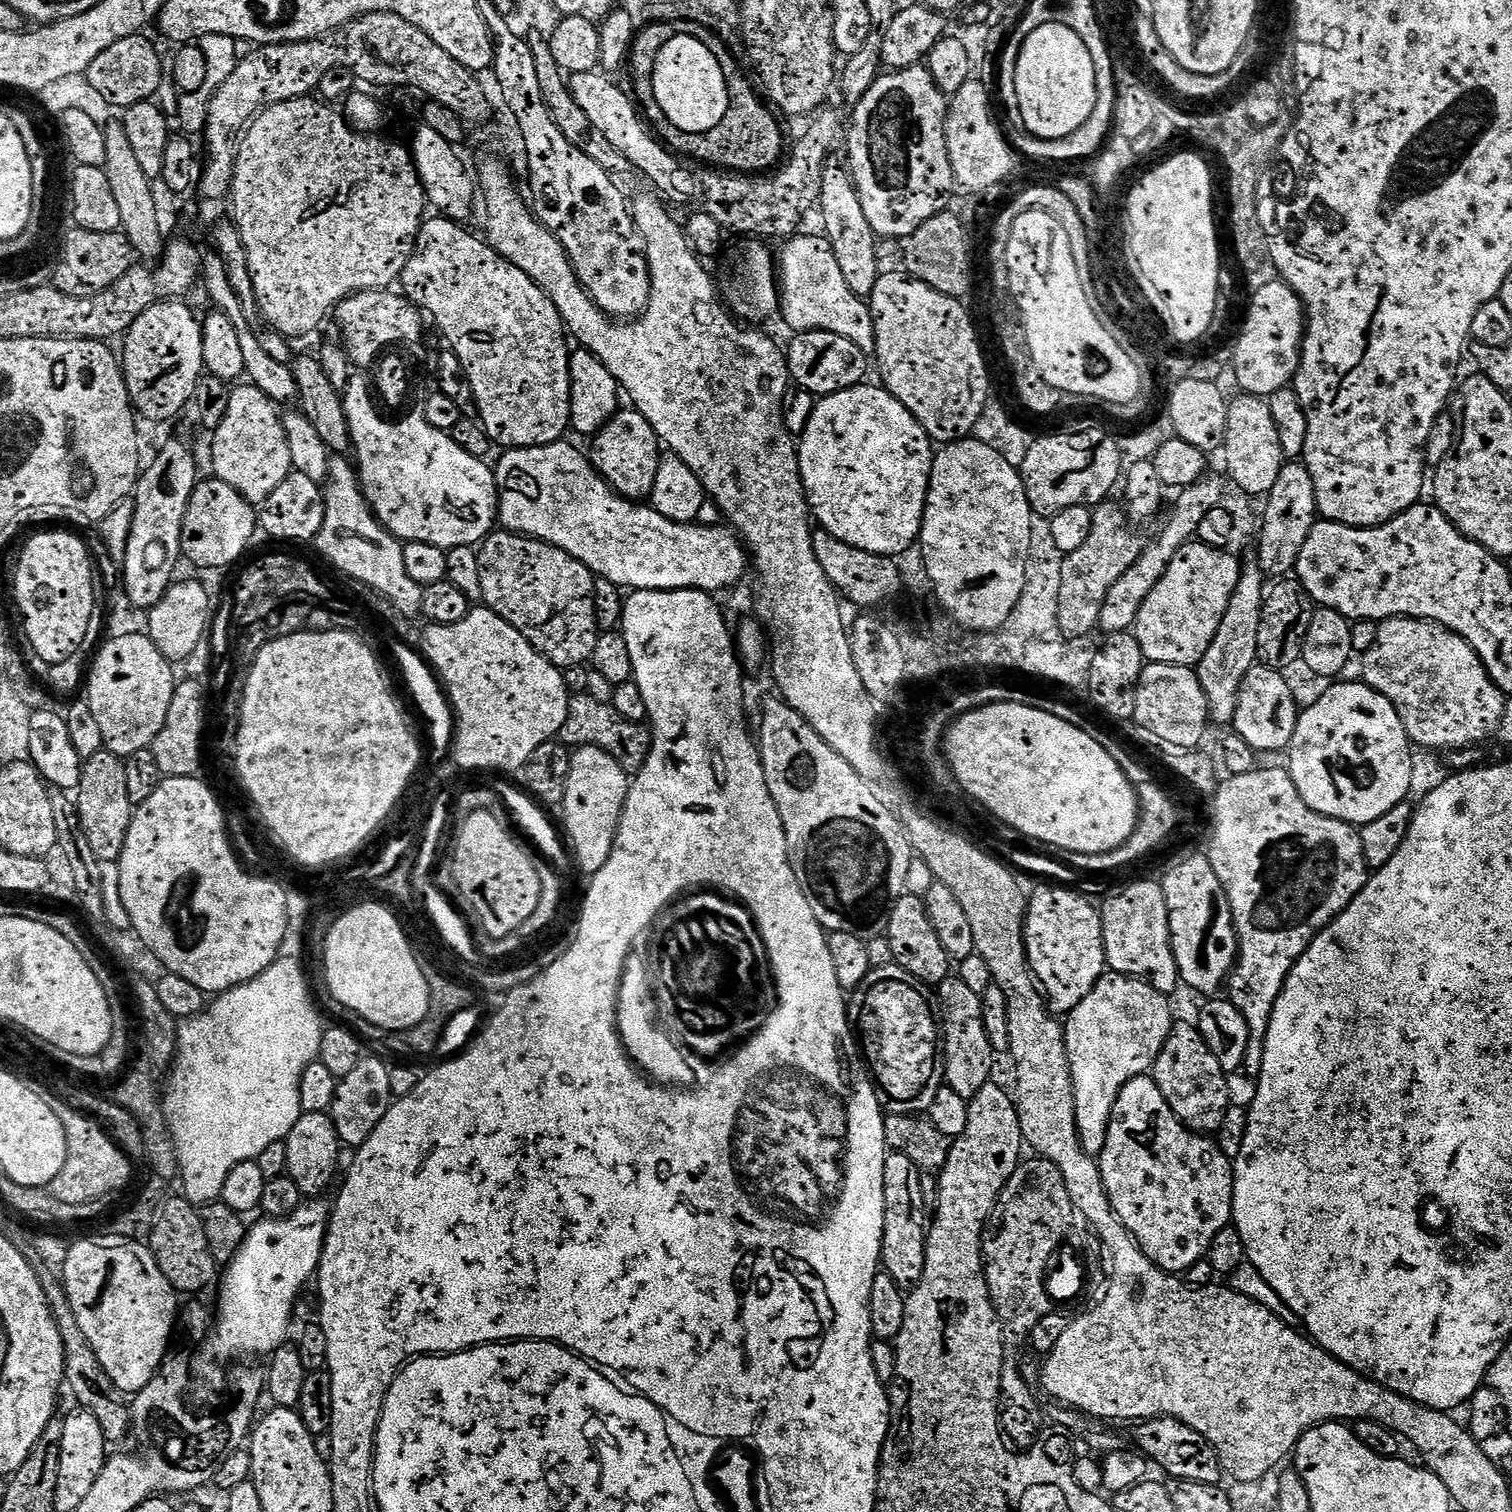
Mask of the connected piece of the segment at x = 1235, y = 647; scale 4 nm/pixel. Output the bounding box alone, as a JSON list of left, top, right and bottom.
[1195,555,1266,725]

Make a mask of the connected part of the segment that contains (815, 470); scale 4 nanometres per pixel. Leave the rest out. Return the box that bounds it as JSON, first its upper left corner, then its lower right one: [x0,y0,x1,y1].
[798,382,934,558]

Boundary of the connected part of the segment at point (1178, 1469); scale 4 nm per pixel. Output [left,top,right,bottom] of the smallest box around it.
[1135,1416,1226,1485]

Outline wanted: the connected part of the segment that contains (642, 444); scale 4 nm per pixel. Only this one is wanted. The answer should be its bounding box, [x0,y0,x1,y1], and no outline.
[591,411,662,502]

